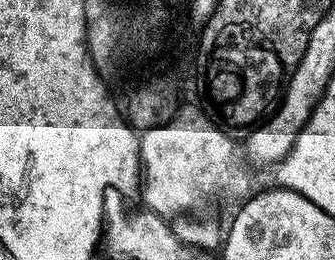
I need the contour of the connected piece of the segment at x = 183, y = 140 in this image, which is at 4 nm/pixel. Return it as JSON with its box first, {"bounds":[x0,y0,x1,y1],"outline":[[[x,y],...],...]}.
{"bounds":[140,108,252,218],"outline":[[[187,108],[183,112],[178,111],[176,116],[164,125],[144,131],[140,139],[144,205],[164,218],[183,214],[192,206],[201,208],[215,198],[237,202],[246,199],[252,191],[251,178],[245,170],[247,166],[244,157],[238,146],[236,148],[233,144],[234,139],[218,128],[202,109]]]}

